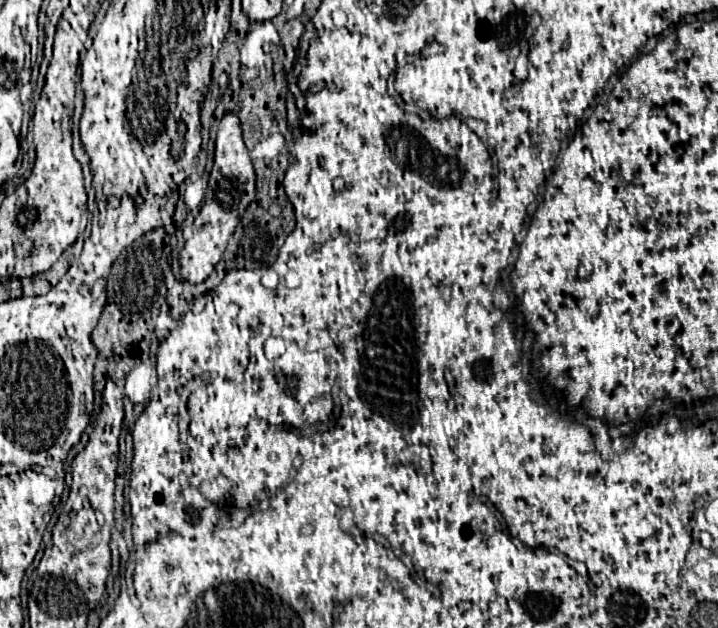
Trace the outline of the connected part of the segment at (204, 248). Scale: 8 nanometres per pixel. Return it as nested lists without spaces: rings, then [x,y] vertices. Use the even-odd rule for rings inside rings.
[[[226,114],[218,128],[216,156],[214,156],[214,168],[210,172],[206,200],[200,214],[194,220],[194,234],[190,240],[186,240],[184,250],[180,252],[180,272],[186,282],[200,284],[214,272],[214,266],[218,264],[218,260],[222,258],[222,252],[226,250],[228,238],[232,236],[248,204],[254,200],[254,194],[256,194],[254,180],[256,180],[256,174],[254,174],[250,154],[242,140],[240,120],[236,114]]]

